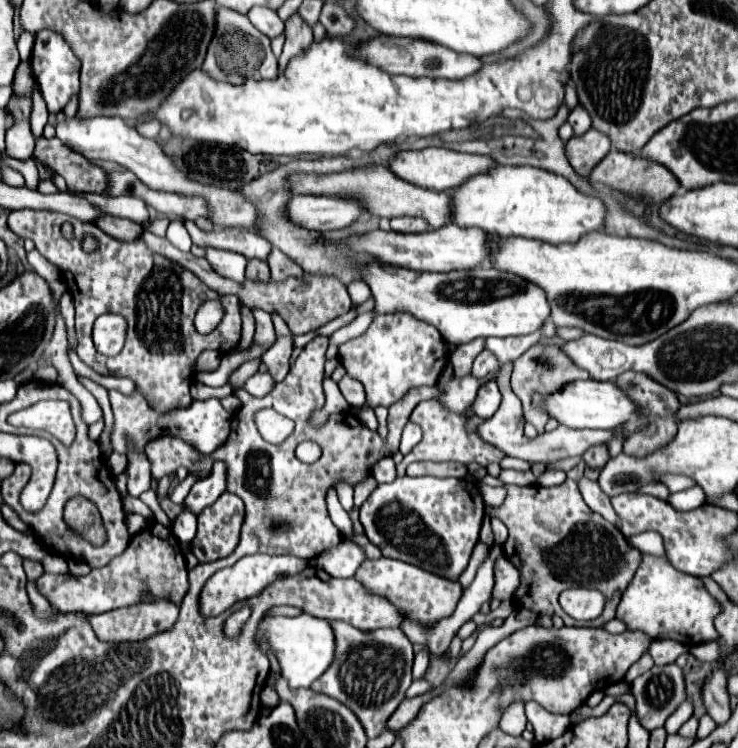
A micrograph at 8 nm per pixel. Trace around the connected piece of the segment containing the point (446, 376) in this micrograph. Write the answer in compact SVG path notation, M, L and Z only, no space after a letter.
M448 363L446 368L443 369L440 376L438 376L438 382L436 386L442 386L442 396L438 396L436 400L444 406L448 406L448 410L452 412L460 412L460 410L466 410L474 398L476 398L476 392L480 388L482 382L486 380L496 380L498 378L498 372L478 380L474 376L466 376L466 378L457 378L453 375L453 369L451 364Z

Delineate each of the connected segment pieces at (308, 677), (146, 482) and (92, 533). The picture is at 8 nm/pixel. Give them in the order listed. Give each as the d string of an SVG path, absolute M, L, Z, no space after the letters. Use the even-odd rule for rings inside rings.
M266 612L256 628L254 642L260 652L264 652L262 642L268 642L268 652L276 656L280 664L280 674L282 678L288 680L290 688L308 688L312 680L316 680L326 670L326 666L330 666L334 656L334 636L330 624L310 614L288 618L288 616L274 616Z
M130 450L128 454L128 482L126 482L126 490L130 496L138 498L142 492L146 492L150 488L150 462L144 454Z
M74 496L64 506L64 522L78 532L84 540L95 546L106 544L106 530L100 520L98 508L84 496Z

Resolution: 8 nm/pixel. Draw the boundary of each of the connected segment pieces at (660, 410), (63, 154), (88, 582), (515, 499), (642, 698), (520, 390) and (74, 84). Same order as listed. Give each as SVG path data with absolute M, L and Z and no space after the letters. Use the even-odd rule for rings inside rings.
M626 370L624 374L620 374L614 384L638 406L638 418L644 418L648 420L648 424L638 430L638 434L634 432L632 436L626 438L624 442L624 452L626 454L634 454L634 456L646 456L646 452L652 452L656 448L662 448L670 436L676 434L676 412L680 410L680 402L678 402L678 396L668 390L666 386L654 382L654 378L650 378L648 374L644 372L634 372L634 370Z
M40 136L36 140L34 158L54 174L60 174L72 192L108 196L108 172L70 150L58 138L48 140Z
M160 522L148 524L130 540L130 546L106 566L92 570L88 576L52 576L42 574L36 580L38 592L60 612L88 612L102 614L120 606L130 606L142 600L144 592L154 596L168 596L176 604L182 602L182 594L188 586L188 566L180 542L174 538L172 530ZM158 582L166 584L164 592L158 592L154 586Z
M566 478L566 482L562 482L560 486L552 486L552 488L544 488L544 486L534 484L534 486L524 486L524 488L506 486L506 490L508 490L508 496L506 496L504 504L498 506L498 508L488 508L488 516L490 518L500 518L508 526L508 540L502 546L504 556L514 566L518 566L518 570L520 570L520 586L512 594L514 606L518 610L528 608L538 616L544 616L544 614L554 616L556 614L566 622L566 620L572 620L572 618L568 618L560 604L558 604L560 592L564 592L572 586L590 586L594 590L600 590L606 596L606 606L604 606L604 610L598 618L594 618L590 622L576 622L576 624L578 626L602 627L604 622L612 620L614 612L616 612L616 606L620 602L622 590L630 584L636 568L642 562L642 552L638 548L634 548L628 542L628 538L614 524L606 522L600 514L592 512L586 506L586 502L580 496L578 484L570 478Z
M666 664L666 666L652 666L648 672L638 676L632 682L632 696L636 698L636 716L640 724L652 732L668 720L670 714L676 712L676 708L684 702L686 692L684 692L684 676L682 670L676 664Z
M534 344L530 350L526 350L522 354L522 358L518 358L514 362L514 372L512 372L512 390L514 394L522 400L524 404L524 418L542 434L544 432L544 424L548 422L546 414L542 414L542 410L538 410L534 404L532 404L532 394L534 392L554 392L554 390L560 390L564 384L568 382L574 382L574 380L586 380L588 378L588 372L574 366L574 362L570 362L570 358L566 358L556 346L540 346L540 344Z
M52 30L36 32L36 44L32 52L32 72L42 96L46 98L50 112L60 112L72 94L80 90L80 62L64 42L64 38Z

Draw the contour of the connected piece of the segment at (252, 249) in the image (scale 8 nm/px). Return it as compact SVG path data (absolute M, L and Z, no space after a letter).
M192 220L184 222L192 242L196 246L212 246L212 248L220 248L220 250L230 250L230 252L238 252L242 256L246 256L248 260L258 258L262 262L268 260L272 246L258 234L248 232L244 228L220 228L220 230L212 230L212 232L202 232Z

